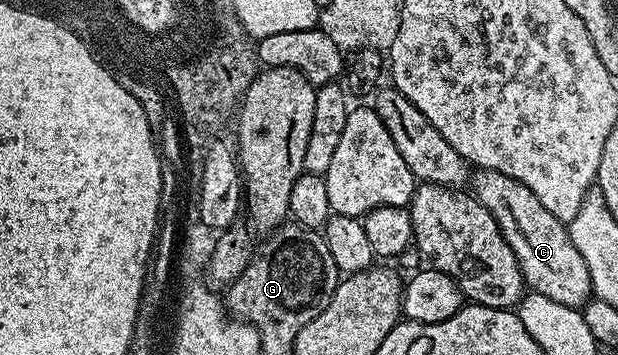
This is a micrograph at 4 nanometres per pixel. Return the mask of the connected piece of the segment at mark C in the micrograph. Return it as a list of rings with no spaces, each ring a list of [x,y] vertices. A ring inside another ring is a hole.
[[[479,169],[476,174],[469,181],[473,195],[491,212],[493,219],[497,219],[501,235],[505,235],[506,242],[517,256],[526,288],[567,307],[586,305],[592,296],[589,267],[585,267],[585,259],[573,246],[567,225],[550,214],[529,187],[511,176],[492,169]]]

